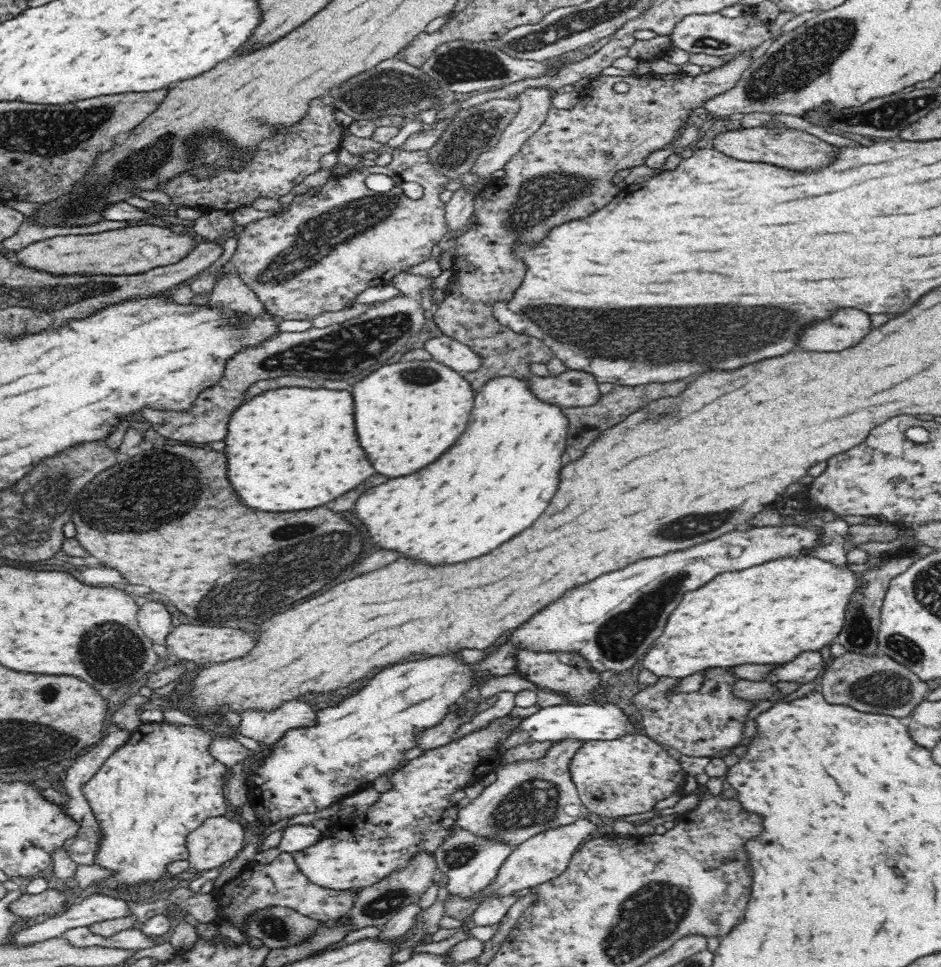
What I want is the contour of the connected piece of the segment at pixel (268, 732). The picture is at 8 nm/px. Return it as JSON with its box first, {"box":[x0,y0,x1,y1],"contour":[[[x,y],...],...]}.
{"box":[240,702,316,745],"contour":[[[284,702],[278,710],[256,712],[248,710],[240,714],[240,733],[262,745],[274,745],[285,731],[314,724],[316,715],[306,702]]]}

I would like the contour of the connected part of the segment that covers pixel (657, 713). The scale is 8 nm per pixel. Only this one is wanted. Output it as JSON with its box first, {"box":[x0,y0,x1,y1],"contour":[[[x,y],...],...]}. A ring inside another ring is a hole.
{"box":[632,668,752,758],"contour":[[[708,668],[706,676],[702,676],[702,684],[694,692],[679,692],[675,688],[681,681],[680,678],[672,676],[660,676],[658,682],[638,691],[632,697],[634,706],[638,711],[638,724],[644,727],[645,736],[654,740],[665,748],[679,750],[687,757],[712,758],[721,753],[722,750],[736,751],[740,749],[740,742],[744,739],[745,722],[751,708],[752,701],[744,700],[733,693],[734,683],[738,680],[734,674],[730,674],[724,668]]]}

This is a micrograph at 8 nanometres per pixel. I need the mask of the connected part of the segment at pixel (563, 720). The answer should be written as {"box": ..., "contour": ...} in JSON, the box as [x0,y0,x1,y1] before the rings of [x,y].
{"box":[500,701,637,754],"contour":[[[594,701],[590,704],[560,704],[542,707],[536,713],[526,717],[520,725],[518,732],[512,733],[508,742],[500,750],[501,754],[511,747],[527,741],[564,741],[575,739],[578,741],[617,740],[622,736],[630,736],[637,722],[626,715],[622,707],[610,702]]]}

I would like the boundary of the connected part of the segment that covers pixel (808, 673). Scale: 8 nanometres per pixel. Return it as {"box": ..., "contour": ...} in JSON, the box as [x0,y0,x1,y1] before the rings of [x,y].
{"box":[766,652,822,685],"contour":[[[804,652],[802,656],[798,656],[790,664],[776,666],[772,674],[768,672],[766,680],[770,680],[772,683],[788,681],[799,685],[808,684],[818,676],[820,668],[822,668],[820,652]]]}

